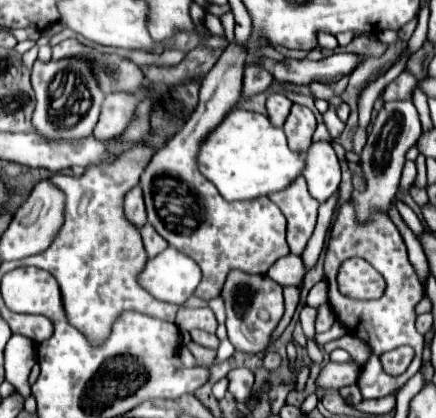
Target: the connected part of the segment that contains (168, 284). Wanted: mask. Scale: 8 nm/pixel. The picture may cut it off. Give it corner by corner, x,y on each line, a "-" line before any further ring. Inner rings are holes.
166,247
154,259
148,259
144,271
140,273
140,285
148,289
156,299
182,305
194,295
202,279
196,261
178,253
174,247

